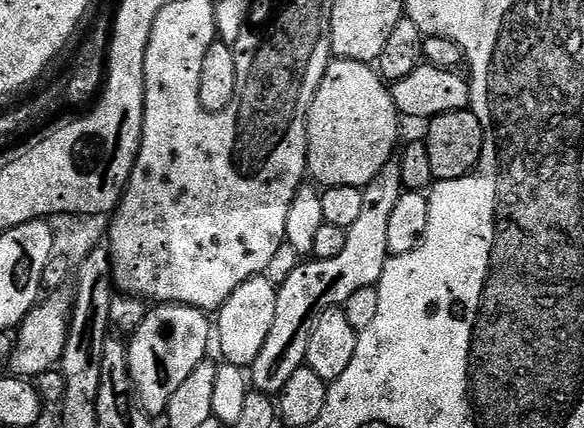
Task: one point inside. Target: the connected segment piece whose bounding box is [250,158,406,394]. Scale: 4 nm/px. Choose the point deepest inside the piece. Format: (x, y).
(320, 285)

